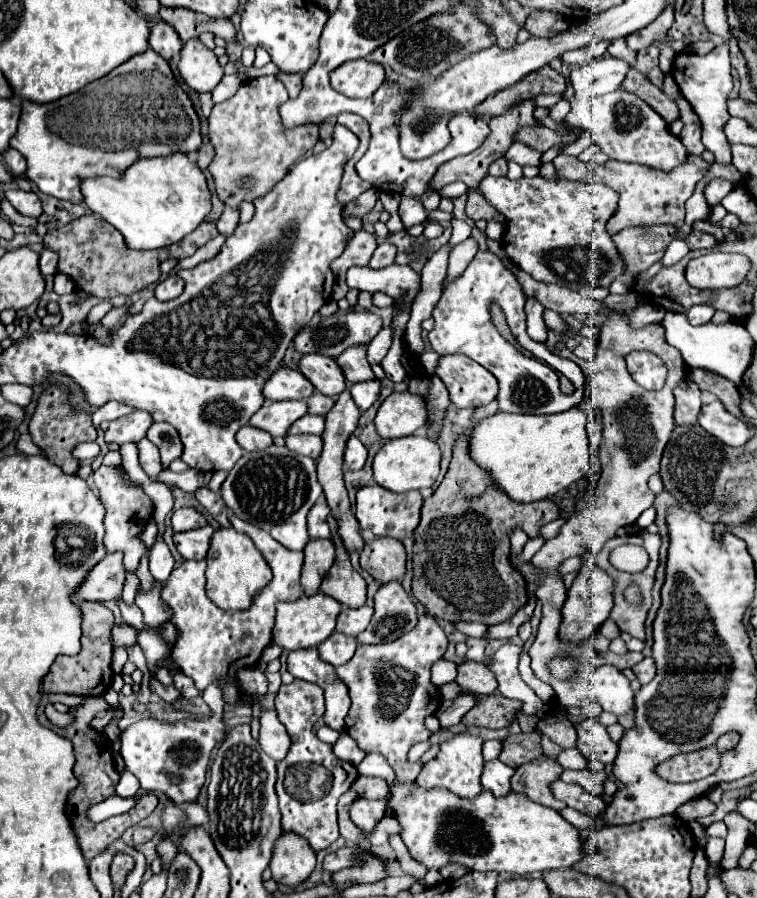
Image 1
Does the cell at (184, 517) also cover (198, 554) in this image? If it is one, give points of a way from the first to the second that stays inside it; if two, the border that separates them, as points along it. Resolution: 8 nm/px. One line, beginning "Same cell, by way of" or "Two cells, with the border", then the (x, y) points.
Two cells, with the border (175, 533), (186, 532), (187, 530), (194, 530), (208, 525)

